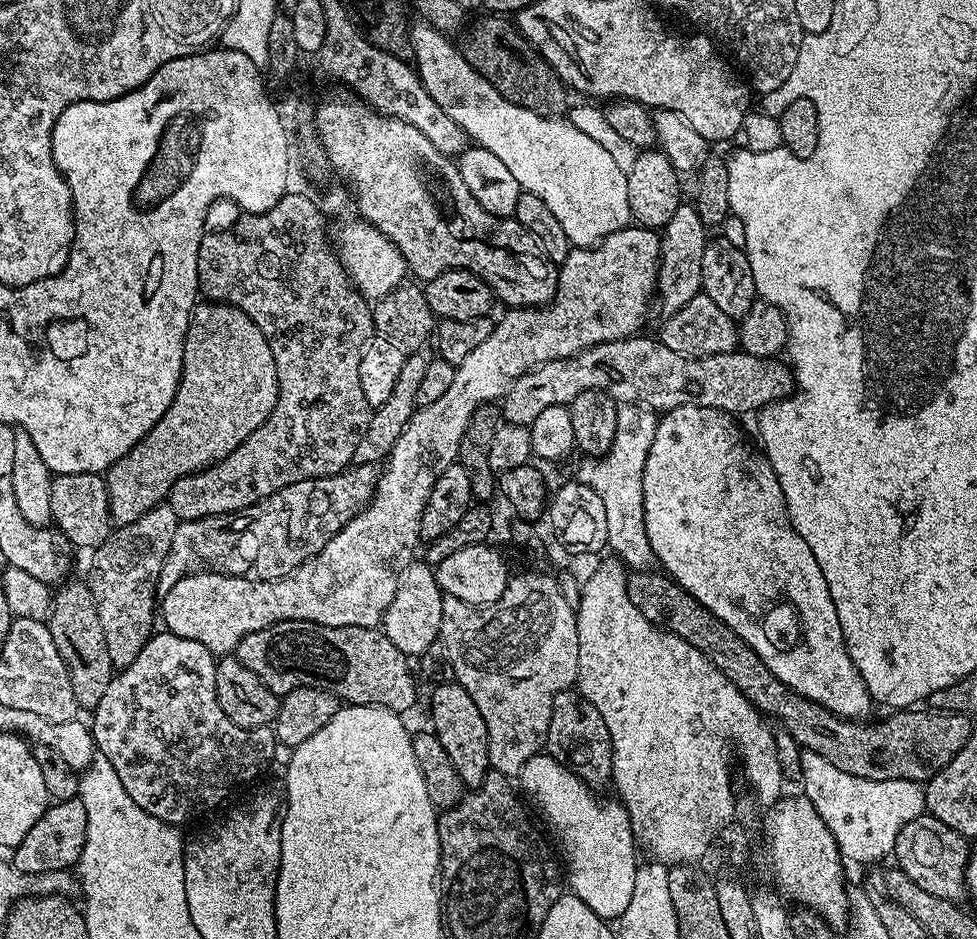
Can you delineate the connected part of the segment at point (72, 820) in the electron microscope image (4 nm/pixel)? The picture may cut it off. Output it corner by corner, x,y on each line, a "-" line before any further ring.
78,798
57,800
49,803
42,818
26,830
26,838
11,849
10,863
19,871
30,874
75,869
80,862
82,846
86,846
86,806
82,806

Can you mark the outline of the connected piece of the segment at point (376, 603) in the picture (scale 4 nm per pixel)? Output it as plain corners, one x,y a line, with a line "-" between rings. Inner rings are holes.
629,226
618,230
614,234
610,234
607,238
601,240
595,248
572,248
568,253
568,257
558,268
555,300
534,308
514,308
505,311
505,316
500,321
497,319
493,323
490,338
486,338
486,342
479,344
462,363
456,365
454,383
450,385
450,390
446,390
446,394
442,394
442,398
438,398
438,402
430,402
430,406
425,408
417,407
416,412
412,415
410,422
406,426
406,430
402,430
402,438
398,438
398,442
394,442
394,450
389,452
386,457
388,469
385,467
380,473
380,480
376,483
376,494
373,496
372,502
365,506
338,534
334,534
334,538
330,538
330,542
326,542
326,546
322,546
322,550
318,555
312,556
305,564
293,570
288,576
283,576
277,580
252,580
249,576
229,576
227,572
213,572
211,570
194,572
190,576
184,576
178,582
174,582
174,586
170,586
170,590
163,593
162,599
159,601
159,615
161,617
164,615
164,624
168,627
165,629
171,635
181,636
182,638
194,638
194,642
202,642
202,646
206,646
206,650
210,650
214,654
232,654
235,653
238,642
242,642
242,638
246,638
246,634
254,634
254,630
266,630
266,626
274,626
278,622
286,622
287,620
314,622
322,626
377,627
383,621
390,602
394,602
394,593
398,590
398,582
402,578
402,574
414,563
415,556
412,555
415,554
416,547
418,547
418,552
422,544
420,539
422,510
426,510
426,502
430,498
430,490
434,490
434,482
452,464
457,463
460,455
462,434
466,434
466,426
470,422
474,410
478,410
483,404
503,401
504,395
510,390
512,383
518,378
522,378
522,374
526,374
530,369
538,367
539,364
545,364
551,360
570,358
599,344
614,342
615,340
625,340
627,336
637,335
643,329
640,327
643,326
644,319
648,316
648,303
651,300
653,303
654,293
656,292
656,276
660,272
660,238
661,233
655,228

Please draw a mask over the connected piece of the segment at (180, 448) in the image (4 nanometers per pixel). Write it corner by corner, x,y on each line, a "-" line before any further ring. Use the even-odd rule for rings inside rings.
197,303
184,336
180,385
174,402
170,402
170,410
166,410
158,423
128,451
128,455
118,458
106,473
113,525
134,522
151,508
165,503
178,478
205,472
211,464
222,462
222,458
234,454
234,450
238,450
238,446
242,446
242,442
246,442
246,438
250,438
266,418
270,418
277,402
278,370
266,334
262,334
252,319
234,306

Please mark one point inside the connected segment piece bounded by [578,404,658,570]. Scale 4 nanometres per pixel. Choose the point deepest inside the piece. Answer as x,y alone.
617,477

